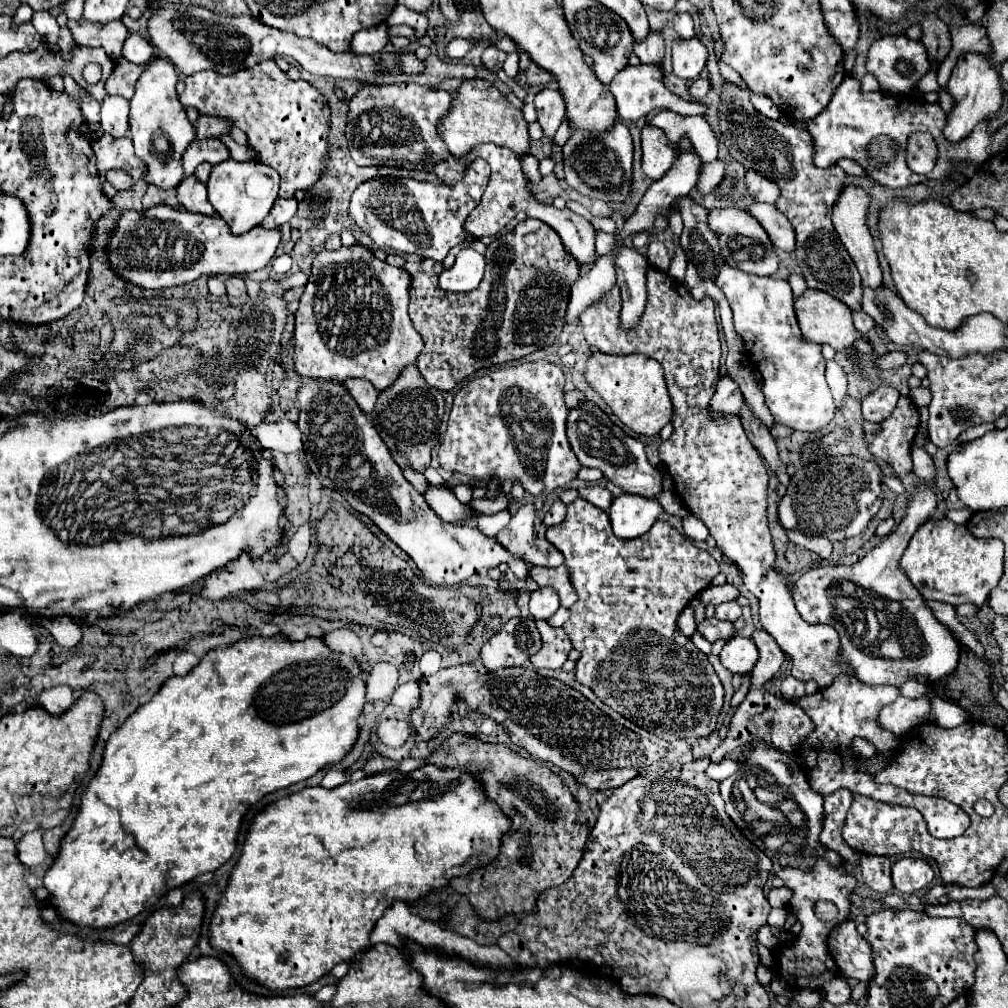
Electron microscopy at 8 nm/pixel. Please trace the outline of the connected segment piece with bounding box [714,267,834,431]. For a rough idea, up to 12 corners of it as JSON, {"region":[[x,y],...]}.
{"region":[[720,269],[714,283],[774,421],[826,427],[834,399],[790,283]]}

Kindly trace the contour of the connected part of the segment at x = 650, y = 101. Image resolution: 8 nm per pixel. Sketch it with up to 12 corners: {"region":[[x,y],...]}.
{"region":[[628,65],[612,79],[618,115],[638,121],[658,109],[704,115],[662,83],[660,65]]}

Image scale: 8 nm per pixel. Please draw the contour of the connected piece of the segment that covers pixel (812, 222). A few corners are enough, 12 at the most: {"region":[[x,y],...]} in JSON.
{"region":[[724,83],[720,141],[782,193],[808,287],[860,309],[860,273],[832,223],[846,185],[812,135]]}

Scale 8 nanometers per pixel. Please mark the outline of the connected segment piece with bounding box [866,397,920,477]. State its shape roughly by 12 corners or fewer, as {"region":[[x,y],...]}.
{"region":[[900,397],[878,435],[866,433],[870,453],[898,477],[912,471],[910,449],[920,415]]}

